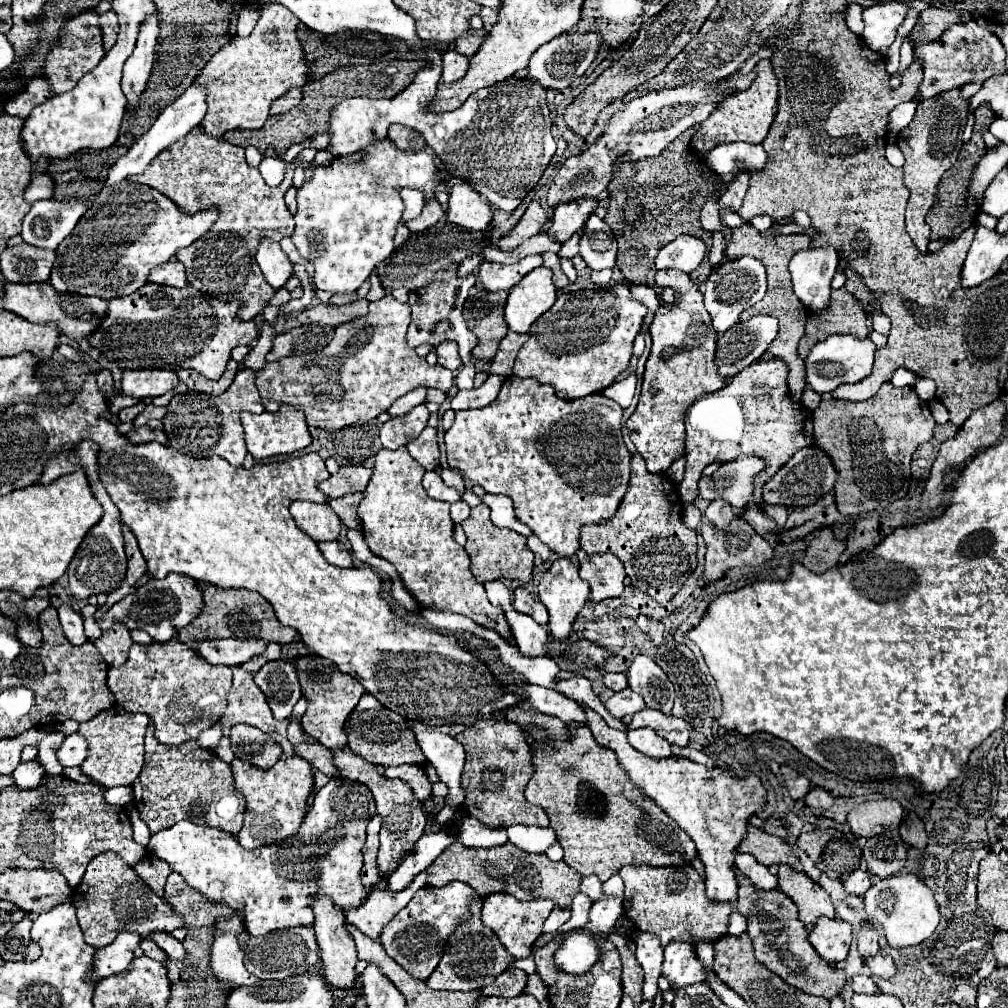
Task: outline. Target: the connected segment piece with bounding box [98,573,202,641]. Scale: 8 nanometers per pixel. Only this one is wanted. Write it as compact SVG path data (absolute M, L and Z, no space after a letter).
M168 575L164 579L150 579L146 585L138 587L134 593L122 597L118 603L114 603L104 617L98 619L100 629L112 627L112 623L122 623L128 629L142 629L146 631L154 641L168 641L176 637L176 633L186 627L202 607L202 595L196 589L196 581L188 579L186 575Z

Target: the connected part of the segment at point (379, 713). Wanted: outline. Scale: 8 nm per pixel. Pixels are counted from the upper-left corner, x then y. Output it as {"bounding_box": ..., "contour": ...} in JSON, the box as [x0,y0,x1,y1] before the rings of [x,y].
{"bounding_box":[344,693,424,765],"contour":[[[364,693],[354,711],[348,715],[344,723],[344,735],[348,739],[346,747],[374,765],[402,765],[424,761],[424,753],[420,751],[416,737],[408,729],[408,721],[396,711],[378,703],[370,693]]]}

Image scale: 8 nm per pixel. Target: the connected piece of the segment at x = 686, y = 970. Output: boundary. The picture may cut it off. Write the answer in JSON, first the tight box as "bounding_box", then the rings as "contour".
{"bounding_box":[662,941,706,1003],"contour":[[[678,941],[668,943],[666,949],[664,949],[662,975],[670,983],[670,989],[662,994],[666,1003],[672,1003],[676,990],[680,987],[706,981],[704,967],[696,957],[694,947],[688,945],[688,943],[678,943]]]}

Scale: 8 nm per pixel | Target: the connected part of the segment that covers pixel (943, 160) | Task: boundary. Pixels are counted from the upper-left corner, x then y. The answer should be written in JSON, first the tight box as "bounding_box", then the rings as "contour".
{"bounding_box":[898,89,968,255],"contour":[[[952,89],[952,91],[946,91],[940,99],[920,101],[910,125],[898,133],[898,147],[906,157],[906,163],[902,167],[904,185],[910,191],[910,199],[906,207],[906,231],[922,255],[926,255],[926,247],[930,241],[930,227],[926,225],[924,217],[934,205],[936,185],[940,177],[958,159],[960,147],[964,143],[962,129],[966,125],[966,115],[968,115],[968,99],[962,99],[960,91]]]}

